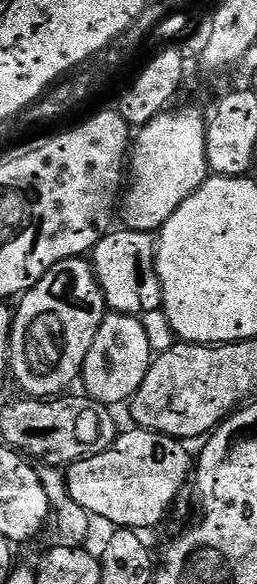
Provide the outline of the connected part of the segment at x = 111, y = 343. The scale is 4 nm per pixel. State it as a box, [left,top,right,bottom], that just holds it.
[82,314,153,405]

